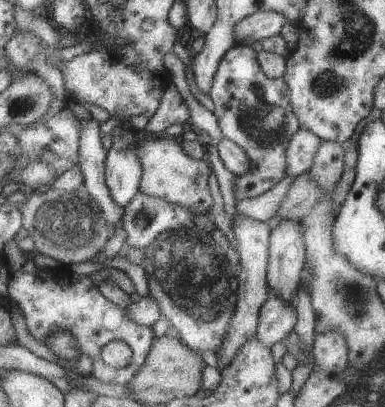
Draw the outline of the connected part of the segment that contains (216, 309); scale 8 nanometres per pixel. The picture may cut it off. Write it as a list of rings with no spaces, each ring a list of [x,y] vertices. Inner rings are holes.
[[[196,229],[171,231],[162,234],[158,241],[146,251],[143,267],[148,275],[150,292],[162,306],[164,315],[171,321],[172,326],[180,335],[183,342],[200,353],[206,350],[219,356],[224,349],[226,338],[233,326],[233,319],[238,311],[241,283],[236,274],[236,266],[228,260],[226,250],[216,242],[212,233]]]

